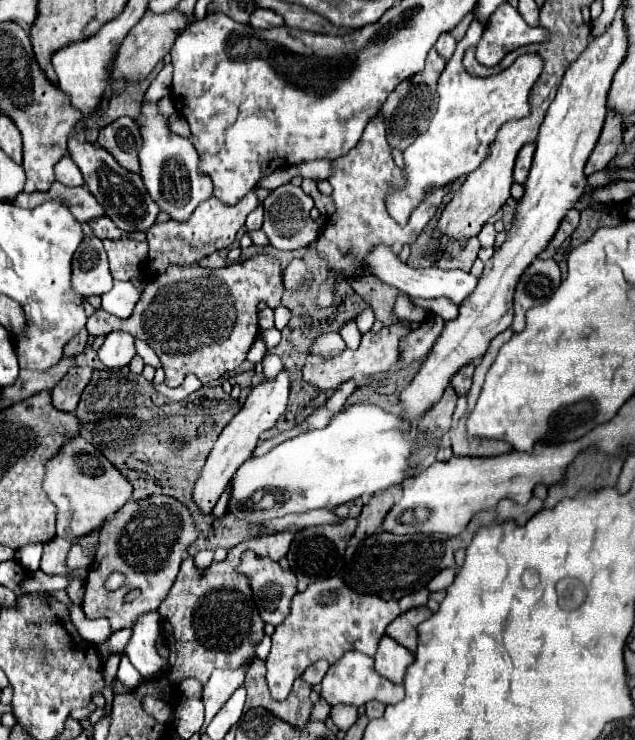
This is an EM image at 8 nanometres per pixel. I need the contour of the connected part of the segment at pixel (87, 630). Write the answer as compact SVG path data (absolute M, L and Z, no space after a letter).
M69 605L69 617L75 623L75 627L79 629L81 637L89 643L103 643L109 635L111 635L111 627L107 619L87 619L83 609L79 605Z

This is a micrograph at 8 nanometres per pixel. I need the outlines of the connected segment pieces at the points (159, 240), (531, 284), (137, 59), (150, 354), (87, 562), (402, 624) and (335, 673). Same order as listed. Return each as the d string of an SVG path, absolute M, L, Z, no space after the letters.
M247 193L237 205L223 205L219 199L211 197L207 201L203 201L193 215L189 217L189 221L167 221L167 223L155 223L149 231L147 231L147 245L149 245L149 257L145 263L145 277L153 279L155 275L161 275L169 265L191 265L197 259L203 259L215 251L221 251L225 247L229 247L235 241L237 231L245 225L247 215L259 205L259 199L255 197L255 193Z
M535 259L525 269L515 291L515 319L511 325L515 333L525 329L527 309L549 301L551 295L557 291L559 283L561 283L561 271L553 259L547 259L547 261Z
M175 9L169 13L161 13L161 15L147 11L143 19L127 33L125 41L121 43L121 49L117 51L117 61L113 63L113 71L117 71L115 77L125 79L127 83L143 81L155 69L155 65L169 53L169 49L173 47L173 41L179 35L177 31L181 31L187 23L193 23L193 21L195 17L185 17Z
M135 341L135 347L137 347L137 355L145 361L145 365L151 365L151 367L155 367L155 369L161 367L159 357L155 355L155 351L153 351L149 345L145 345L145 341Z
M79 545L71 547L71 551L67 555L67 567L71 567L71 569L87 569L87 567L91 567L91 563L93 563L93 557L89 557Z
M423 605L423 607L413 607L405 613L401 613L389 627L387 633L399 641L403 647L407 647L409 651L417 649L417 625L425 619L429 619L433 615L433 611Z
M349 651L343 655L343 659L339 663L335 663L327 675L321 681L321 697L329 703L329 705L337 705L337 703L349 703L355 707L365 705L371 699L377 699L385 705L395 705L403 699L403 685L393 685L393 681L381 677L375 667L373 667L373 659L365 653L357 653L357 651Z

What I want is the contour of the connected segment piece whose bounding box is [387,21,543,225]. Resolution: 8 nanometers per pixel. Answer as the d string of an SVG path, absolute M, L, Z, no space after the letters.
M473 21L463 41L457 43L453 57L447 61L447 67L439 77L439 107L431 119L429 129L423 135L419 135L415 143L403 153L403 171L407 175L407 185L399 191L393 191L387 197L389 215L399 225L407 223L411 211L421 203L429 187L445 187L461 175L467 175L473 169L477 169L477 165L481 165L481 161L485 161L485 157L489 155L489 147L495 141L497 129L501 129L505 121L521 119L531 113L529 93L543 71L541 57L521 55L515 59L511 67L503 69L497 75L485 79L473 77L465 71L461 59L465 49L469 45L475 45L481 39L481 35L483 25L479 21Z

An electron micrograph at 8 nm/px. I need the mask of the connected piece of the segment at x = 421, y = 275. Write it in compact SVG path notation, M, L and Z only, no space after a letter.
M381 245L373 251L369 251L367 261L361 263L361 269L369 271L369 275L375 275L379 281L397 287L401 293L409 295L409 297L423 297L423 299L437 299L437 297L449 297L453 303L461 303L477 285L477 279L471 273L453 269L453 271L443 271L437 267L431 269L411 269L409 265L405 265L399 255L395 255L393 251L387 249L387 245Z

